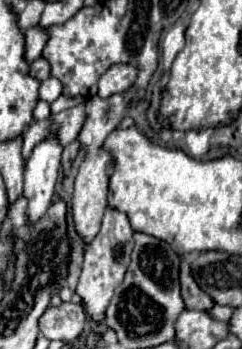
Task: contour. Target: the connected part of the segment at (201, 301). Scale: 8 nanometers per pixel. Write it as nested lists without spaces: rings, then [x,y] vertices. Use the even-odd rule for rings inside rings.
[[[183,260],[181,262],[181,268],[179,268],[179,282],[181,282],[181,296],[183,296],[183,302],[187,308],[193,308],[193,310],[209,310],[213,306],[211,298],[207,298],[207,294],[203,294],[203,290],[195,284],[195,280],[191,278],[191,272],[189,272],[189,262]]]

